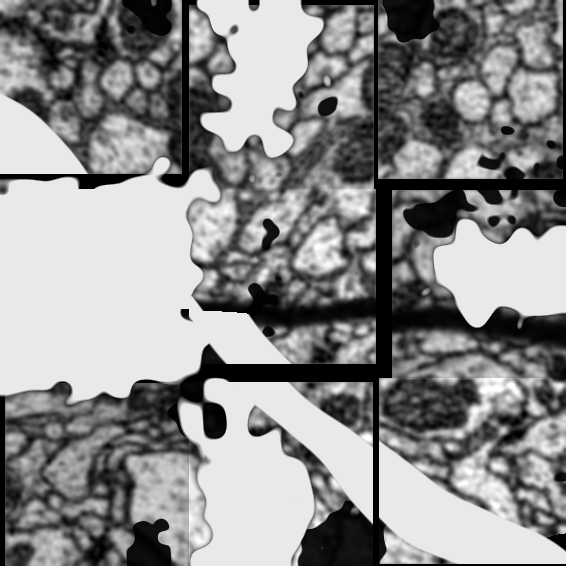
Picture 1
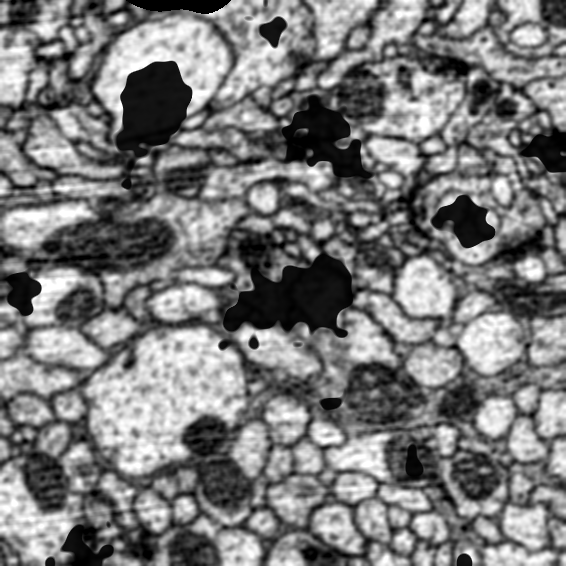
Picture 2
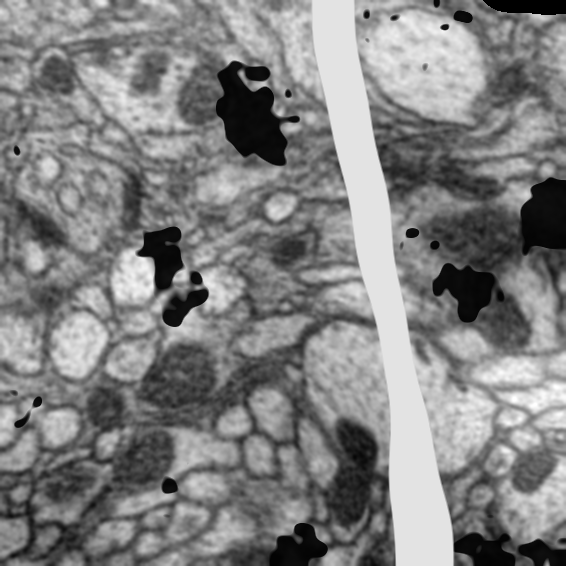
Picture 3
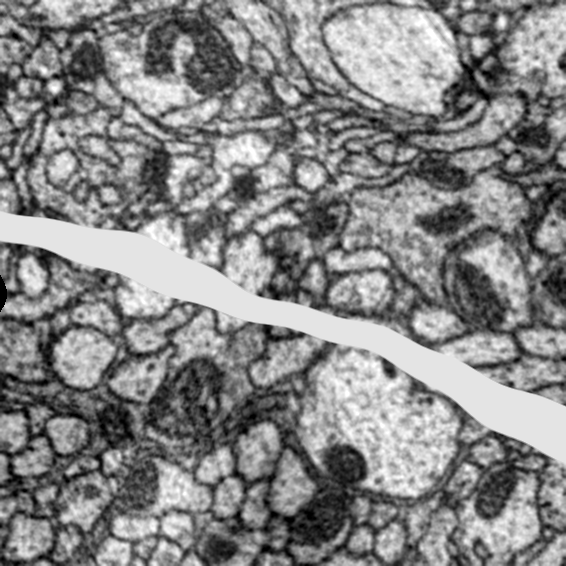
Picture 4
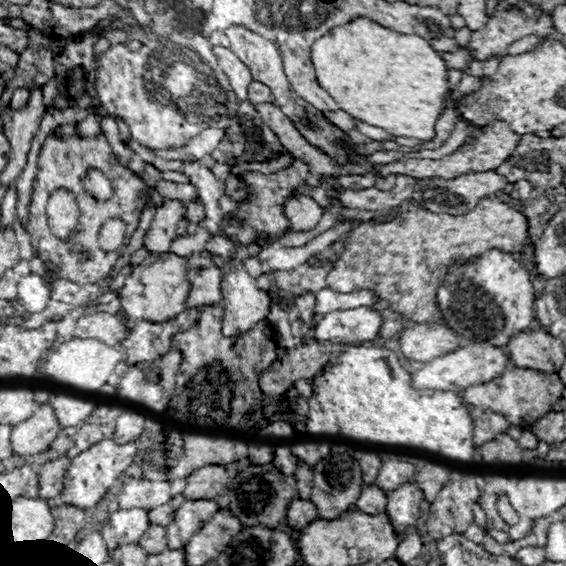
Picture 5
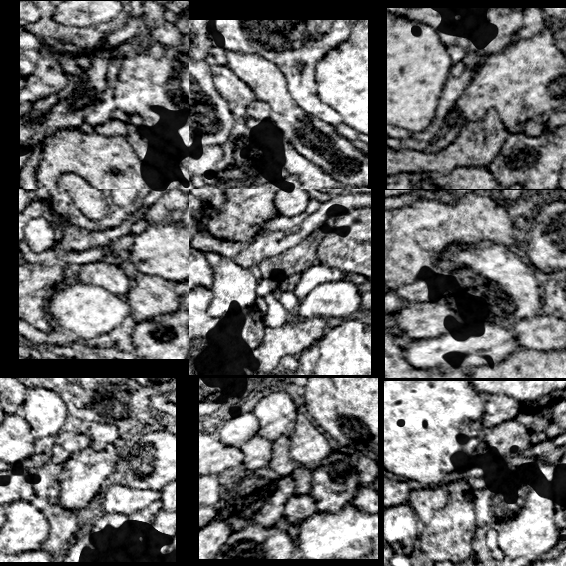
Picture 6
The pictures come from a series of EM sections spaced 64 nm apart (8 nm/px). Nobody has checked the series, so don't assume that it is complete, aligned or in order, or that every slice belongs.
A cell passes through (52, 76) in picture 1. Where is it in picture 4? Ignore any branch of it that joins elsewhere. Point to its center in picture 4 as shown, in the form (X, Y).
(433, 552)

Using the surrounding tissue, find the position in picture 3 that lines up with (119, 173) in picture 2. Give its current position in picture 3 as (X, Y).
(475, 157)

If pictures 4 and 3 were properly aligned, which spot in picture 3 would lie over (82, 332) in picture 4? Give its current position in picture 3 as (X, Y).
(78, 316)

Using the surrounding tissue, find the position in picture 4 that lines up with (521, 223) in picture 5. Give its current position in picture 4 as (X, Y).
(511, 198)

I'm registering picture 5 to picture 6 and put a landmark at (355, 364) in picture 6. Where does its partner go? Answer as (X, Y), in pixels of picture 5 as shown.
(371, 392)

